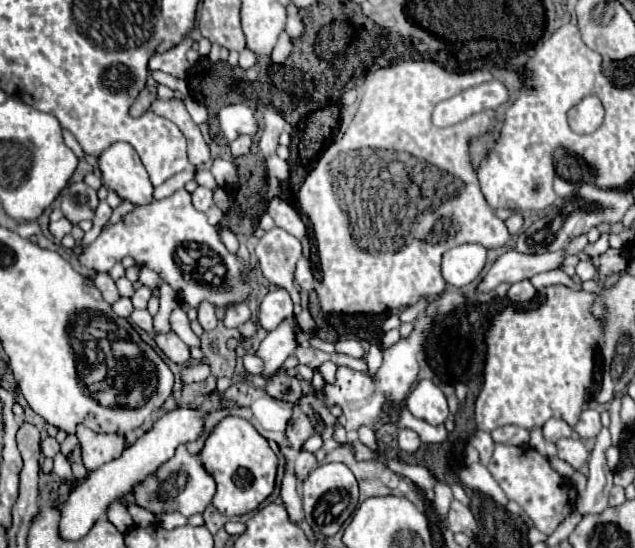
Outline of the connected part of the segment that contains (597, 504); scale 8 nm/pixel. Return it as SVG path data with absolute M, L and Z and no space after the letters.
M599 434L589 460L587 488L577 496L577 512L581 516L601 514L609 506L609 492L613 488L613 472L605 462L605 450L609 446L611 446L611 436Z

